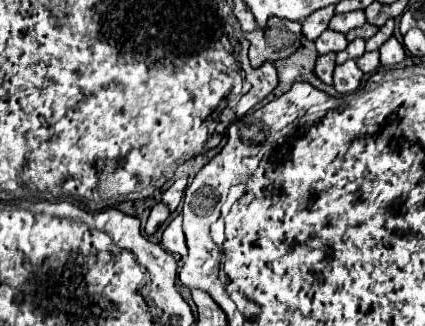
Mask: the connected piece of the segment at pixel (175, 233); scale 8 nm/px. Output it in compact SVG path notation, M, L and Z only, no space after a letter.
M176 216L168 228L164 230L164 236L162 236L162 246L172 252L172 254L178 254L180 258L186 258L186 242L184 242L184 232L182 232L182 218Z

